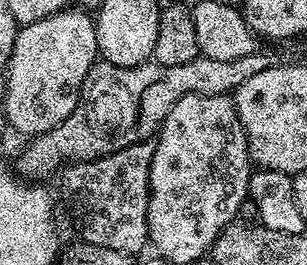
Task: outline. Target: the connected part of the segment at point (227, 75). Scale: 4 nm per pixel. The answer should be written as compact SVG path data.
M263 48L252 55L244 55L241 59L208 59L199 55L192 59L192 63L180 63L176 67L168 67L157 63L147 63L136 67L116 67L104 60L97 60L88 71L88 75L82 84L82 96L78 106L56 127L49 129L47 133L37 134L34 141L18 157L17 172L27 182L42 183L59 172L67 162L92 161L98 157L107 156L109 153L118 152L129 145L138 142L149 142L162 128L164 119L180 99L189 93L200 95L227 95L233 94L235 89L240 88L252 75L260 75L260 71L268 71L268 67L279 64L280 57L277 57L272 50Z

